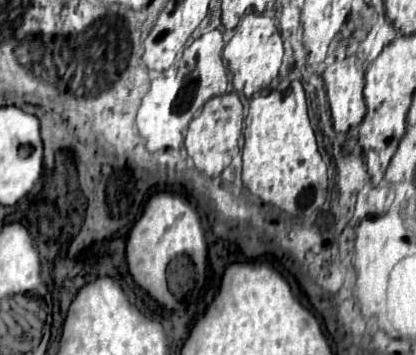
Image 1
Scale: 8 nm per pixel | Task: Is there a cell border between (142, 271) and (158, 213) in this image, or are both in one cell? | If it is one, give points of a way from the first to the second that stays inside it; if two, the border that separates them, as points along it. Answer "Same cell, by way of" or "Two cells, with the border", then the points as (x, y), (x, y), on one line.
Same cell, by way of (151, 242)

